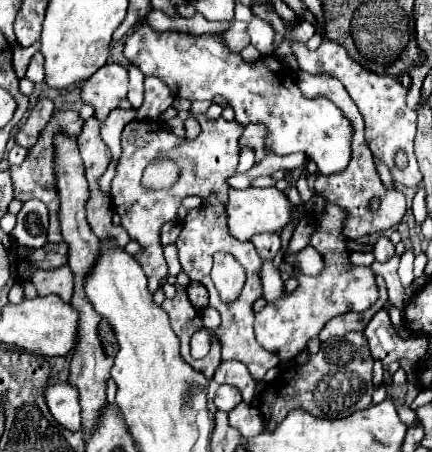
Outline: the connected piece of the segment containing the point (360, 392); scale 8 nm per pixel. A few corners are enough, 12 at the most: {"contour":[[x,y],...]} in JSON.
{"contour":[[364,331],[324,341],[262,393],[274,431],[292,409],[344,419],[372,405]]}

